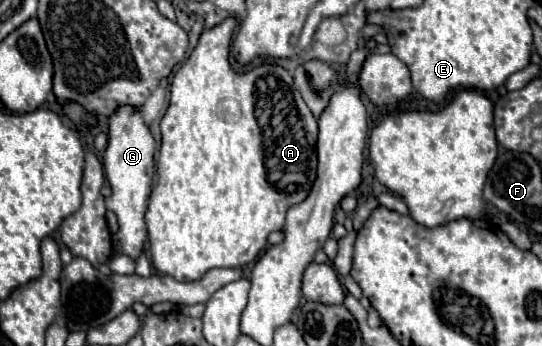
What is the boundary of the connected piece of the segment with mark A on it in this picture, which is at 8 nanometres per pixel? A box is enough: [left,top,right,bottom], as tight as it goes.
[146,19,318,281]

